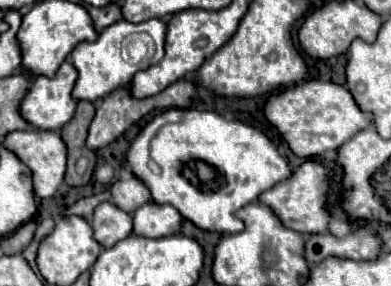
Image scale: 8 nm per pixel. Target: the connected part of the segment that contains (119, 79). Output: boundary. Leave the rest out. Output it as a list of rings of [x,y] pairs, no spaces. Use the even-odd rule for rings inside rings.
[[[122,19],[122,21],[118,21],[118,23],[110,25],[110,27],[106,27],[96,41],[92,41],[92,43],[84,41],[84,43],[76,45],[76,49],[70,53],[72,63],[74,63],[74,67],[78,69],[78,81],[76,81],[76,87],[74,87],[74,91],[72,91],[72,97],[74,97],[76,101],[80,101],[80,99],[98,101],[98,99],[106,97],[108,93],[112,93],[114,89],[128,85],[138,71],[142,71],[142,69],[146,69],[148,65],[152,65],[152,63],[156,63],[156,61],[162,59],[162,55],[164,55],[164,39],[166,39],[166,23],[164,23],[162,19],[150,19],[150,21],[142,21],[142,23],[130,23],[130,21],[124,21],[124,19]],[[138,31],[146,31],[146,33],[154,39],[154,43],[156,43],[156,53],[154,53],[154,59],[152,59],[152,61],[146,61],[146,63],[140,63],[140,65],[130,65],[130,63],[126,63],[126,61],[122,59],[122,55],[120,55],[120,45],[122,45],[122,39],[124,39],[126,35],[138,33]]]

